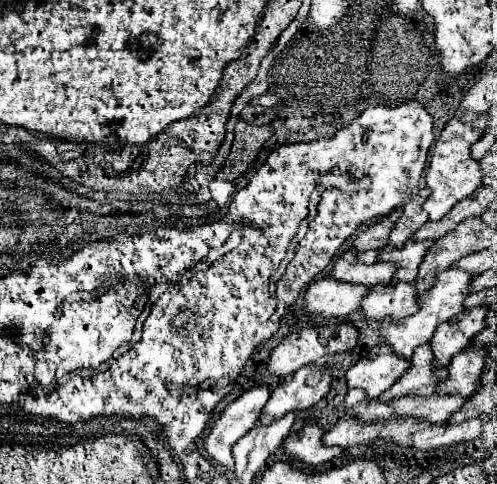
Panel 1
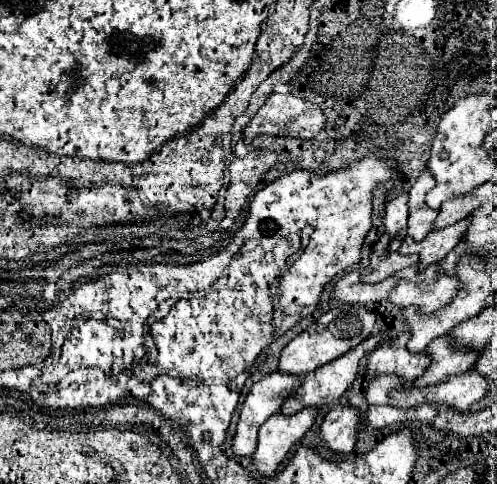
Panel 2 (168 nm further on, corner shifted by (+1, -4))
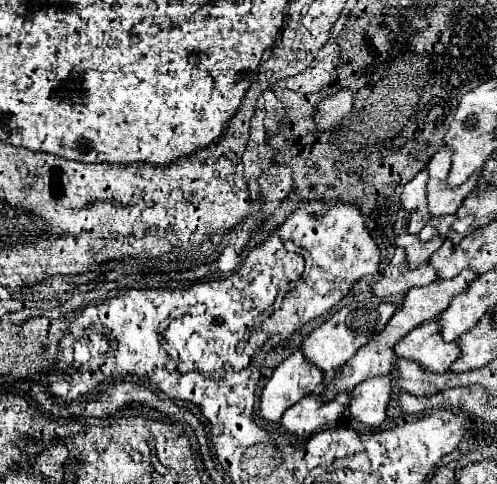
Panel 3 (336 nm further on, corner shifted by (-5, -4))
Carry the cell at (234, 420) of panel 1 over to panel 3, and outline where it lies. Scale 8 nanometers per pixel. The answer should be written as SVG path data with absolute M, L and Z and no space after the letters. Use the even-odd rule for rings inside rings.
M302 350L290 354L268 380L262 390L260 414L266 422L276 422L282 418L284 410L296 404L306 394L312 394L324 382L324 372L310 364Z

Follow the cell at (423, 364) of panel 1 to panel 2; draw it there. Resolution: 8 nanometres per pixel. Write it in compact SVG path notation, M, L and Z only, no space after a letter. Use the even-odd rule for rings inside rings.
M440 336L440 338L432 340L432 344L428 344L426 352L430 356L430 366L426 368L426 372L418 380L412 382L412 386L416 386L416 388L434 386L434 384L448 380L450 376L462 374L478 358L478 352L452 348L448 342L448 336Z

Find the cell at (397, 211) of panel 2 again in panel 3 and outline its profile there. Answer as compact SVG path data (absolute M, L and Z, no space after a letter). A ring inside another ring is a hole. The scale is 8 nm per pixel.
M424 168L422 172L416 174L414 180L410 180L404 186L402 208L410 212L410 218L414 214L420 214L420 218L424 218L428 222L430 220L430 212L426 210L426 182L428 182L428 170Z

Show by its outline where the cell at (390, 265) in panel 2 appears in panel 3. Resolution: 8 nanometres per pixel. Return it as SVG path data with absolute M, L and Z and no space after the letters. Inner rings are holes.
M398 212L398 220L394 226L394 234L396 234L396 246L404 248L408 254L408 266L410 268L418 268L422 264L426 264L430 260L430 256L442 246L442 236L436 236L432 240L422 242L416 234L408 232L408 222L410 222L410 214L406 212Z

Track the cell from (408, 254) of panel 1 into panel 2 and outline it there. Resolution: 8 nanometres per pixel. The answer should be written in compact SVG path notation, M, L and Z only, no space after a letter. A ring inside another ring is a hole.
M470 218L460 220L440 232L430 232L422 242L414 242L410 236L406 236L402 246L398 248L398 252L400 254L418 254L420 262L416 268L418 268L418 272L422 272L430 264L436 264L438 260L442 260L460 242L468 222L470 222Z

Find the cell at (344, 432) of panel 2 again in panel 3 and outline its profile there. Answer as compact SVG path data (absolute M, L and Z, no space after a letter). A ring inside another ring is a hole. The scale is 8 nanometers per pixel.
M390 376L370 378L358 384L352 392L350 414L368 428L378 428L386 420L386 408L390 402Z

